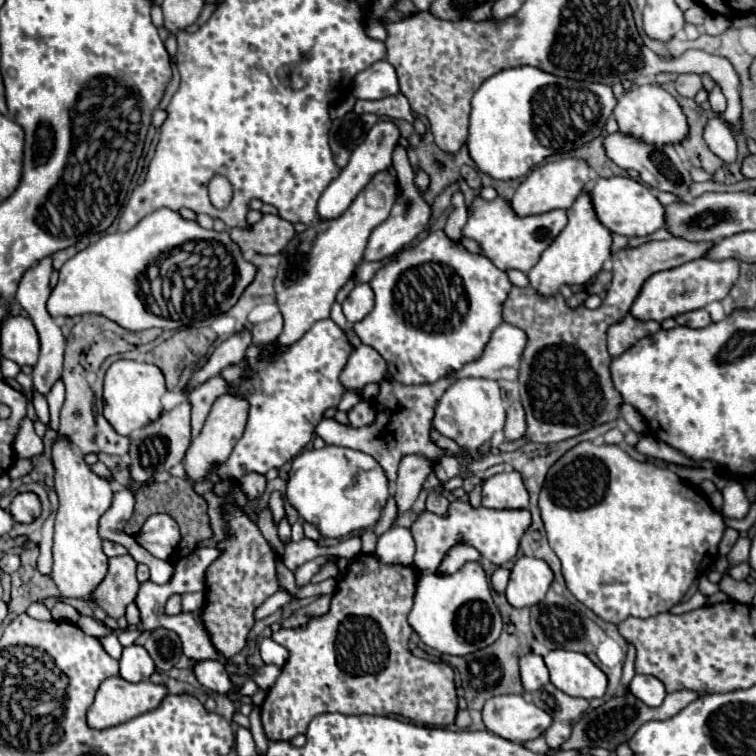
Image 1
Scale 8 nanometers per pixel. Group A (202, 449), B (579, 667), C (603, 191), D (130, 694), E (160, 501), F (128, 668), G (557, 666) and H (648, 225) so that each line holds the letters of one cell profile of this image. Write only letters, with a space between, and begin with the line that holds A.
A
B G
C H
D
E
F

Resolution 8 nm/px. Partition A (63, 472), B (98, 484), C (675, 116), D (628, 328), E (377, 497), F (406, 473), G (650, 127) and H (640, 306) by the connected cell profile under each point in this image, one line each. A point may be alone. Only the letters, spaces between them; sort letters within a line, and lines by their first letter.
A B
C G
D
E
F
H

